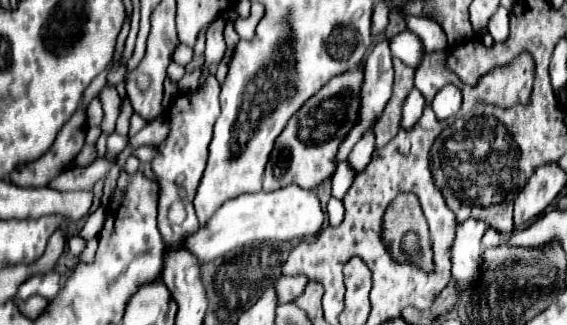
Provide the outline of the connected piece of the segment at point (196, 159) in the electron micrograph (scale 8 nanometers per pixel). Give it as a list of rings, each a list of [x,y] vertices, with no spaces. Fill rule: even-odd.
[[[214,75],[208,77],[206,85],[192,91],[192,93],[180,93],[180,97],[174,101],[174,105],[168,109],[170,117],[170,135],[168,141],[160,145],[160,155],[152,161],[152,169],[156,173],[156,179],[160,181],[160,201],[158,201],[158,225],[162,237],[168,241],[168,245],[184,241],[184,233],[194,233],[200,223],[194,213],[194,195],[200,185],[206,159],[208,159],[208,145],[212,141],[212,127],[214,121],[220,115],[220,103],[218,103],[220,83]],[[182,201],[186,209],[186,219],[180,225],[172,225],[168,219],[168,209],[172,203]]]

